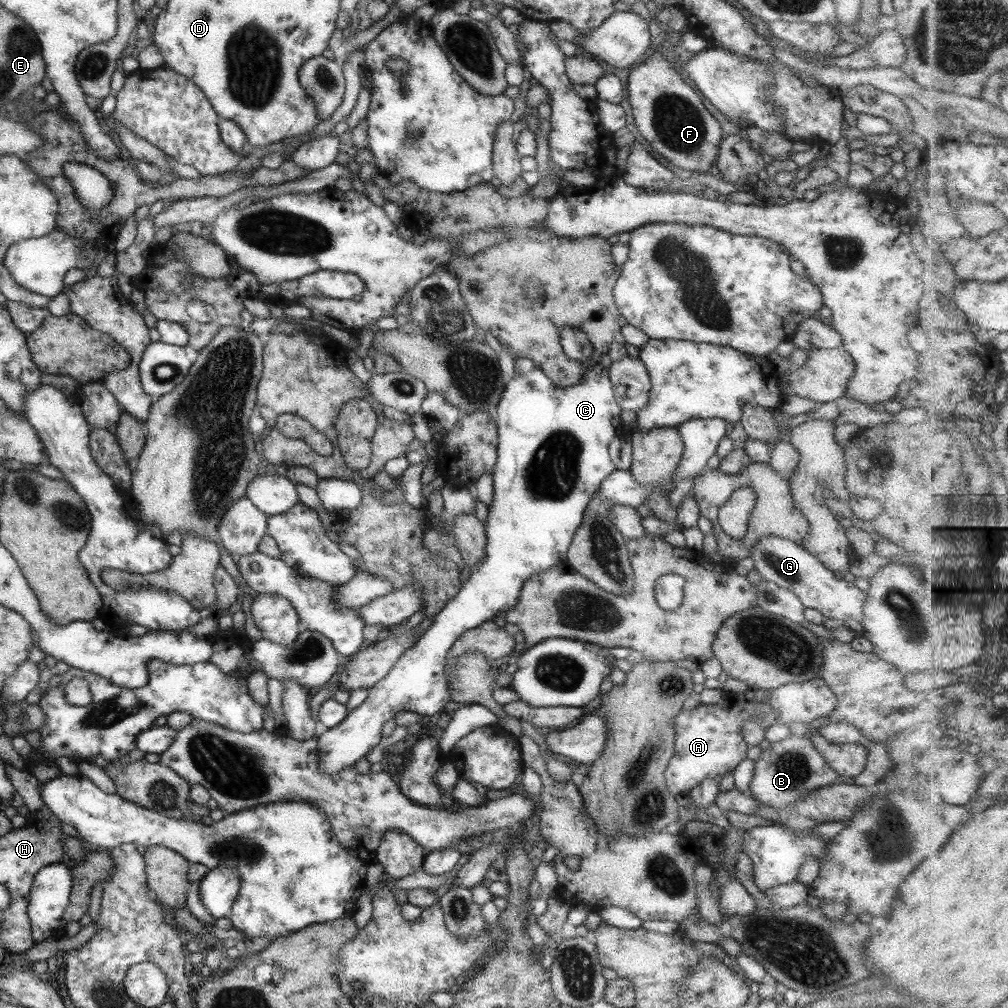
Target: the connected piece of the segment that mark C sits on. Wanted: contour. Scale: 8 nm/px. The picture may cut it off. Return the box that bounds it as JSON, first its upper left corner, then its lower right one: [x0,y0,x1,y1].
[316,357,621,774]

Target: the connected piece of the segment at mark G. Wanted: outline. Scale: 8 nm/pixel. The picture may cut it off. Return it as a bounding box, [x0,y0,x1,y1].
[749,535,868,623]

